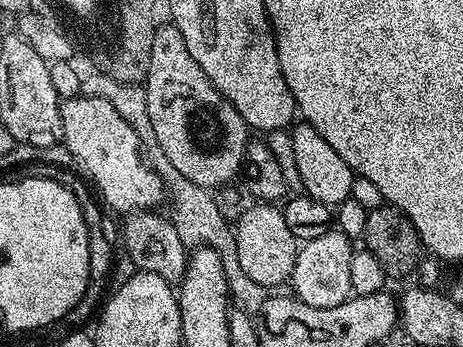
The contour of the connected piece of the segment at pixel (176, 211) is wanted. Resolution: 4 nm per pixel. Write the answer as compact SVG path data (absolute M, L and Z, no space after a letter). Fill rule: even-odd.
M147 140L143 147L147 149L146 156L151 167L155 168L156 173L164 179L166 196L170 204L172 200L170 219L173 226L178 230L182 242L186 246L207 246L215 250L222 258L222 270L226 270L228 290L235 307L249 314L259 313L261 306L269 298L269 289L258 286L258 282L251 280L242 271L242 266L238 266L236 237L229 221L224 220L222 214L218 214L218 206L214 206L213 193L207 188L190 182L190 178L178 174L178 170L174 170L174 166L170 166L170 162L164 157L162 150L156 147L156 140Z

